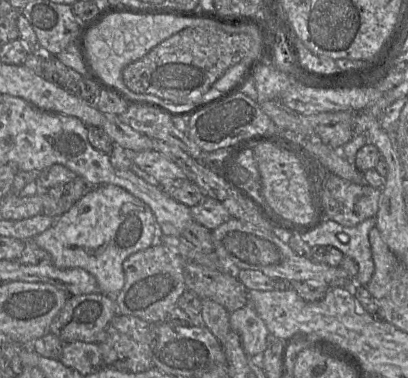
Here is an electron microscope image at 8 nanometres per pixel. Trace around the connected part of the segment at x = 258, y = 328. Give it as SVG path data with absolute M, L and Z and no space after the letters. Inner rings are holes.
M246 304L231 313L230 326L239 336L245 353L251 358L259 359L266 349L270 333L252 305Z

